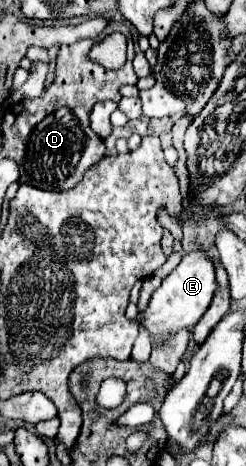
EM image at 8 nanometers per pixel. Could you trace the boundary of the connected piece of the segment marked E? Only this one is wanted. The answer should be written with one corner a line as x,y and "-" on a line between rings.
201,250
187,254
181,260
181,264
163,280
163,284
151,294
147,308
139,316
139,322
149,332
151,344
153,346
167,344
179,330
183,328
191,330
199,322
199,318
205,314
205,310
209,308
215,290
217,290
217,280
215,280
213,260
205,258

